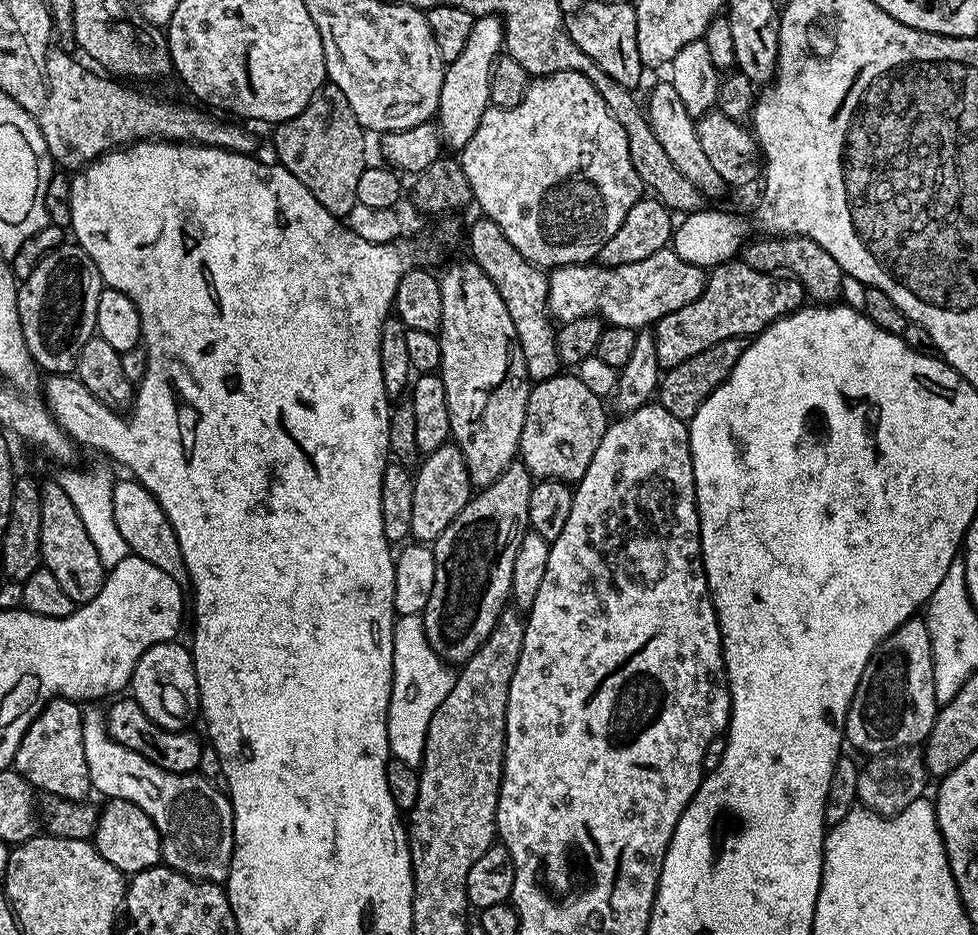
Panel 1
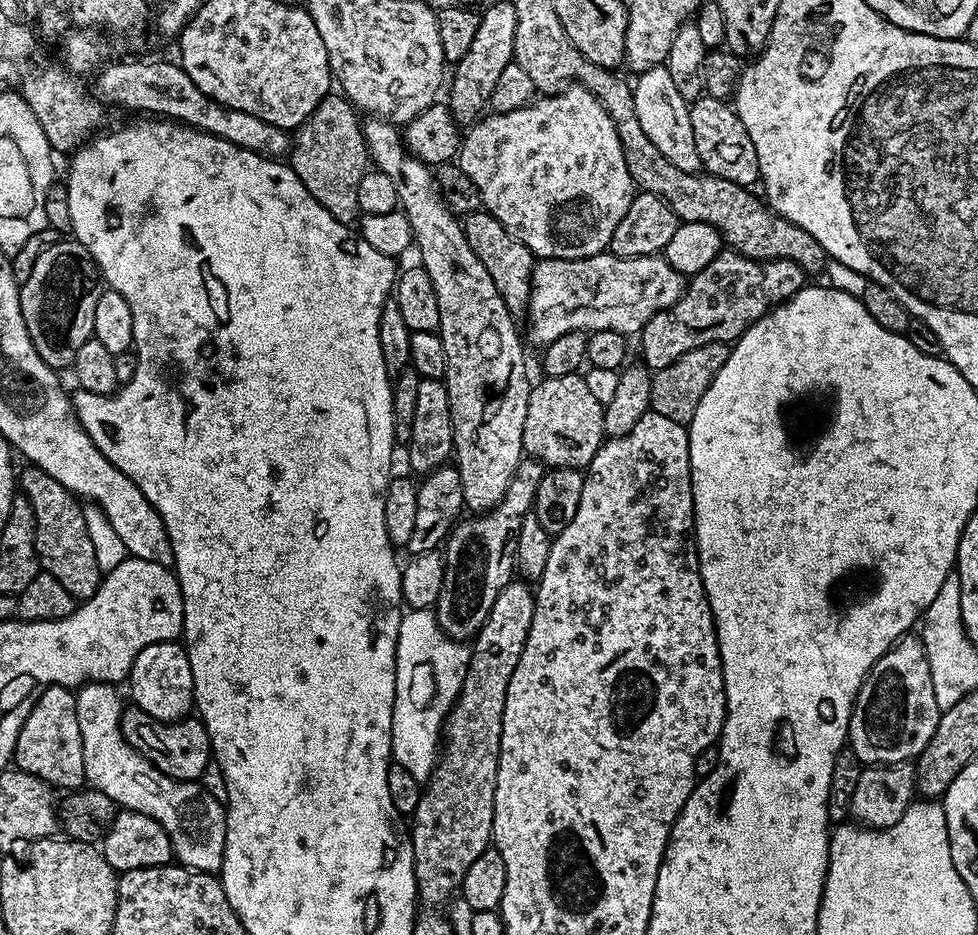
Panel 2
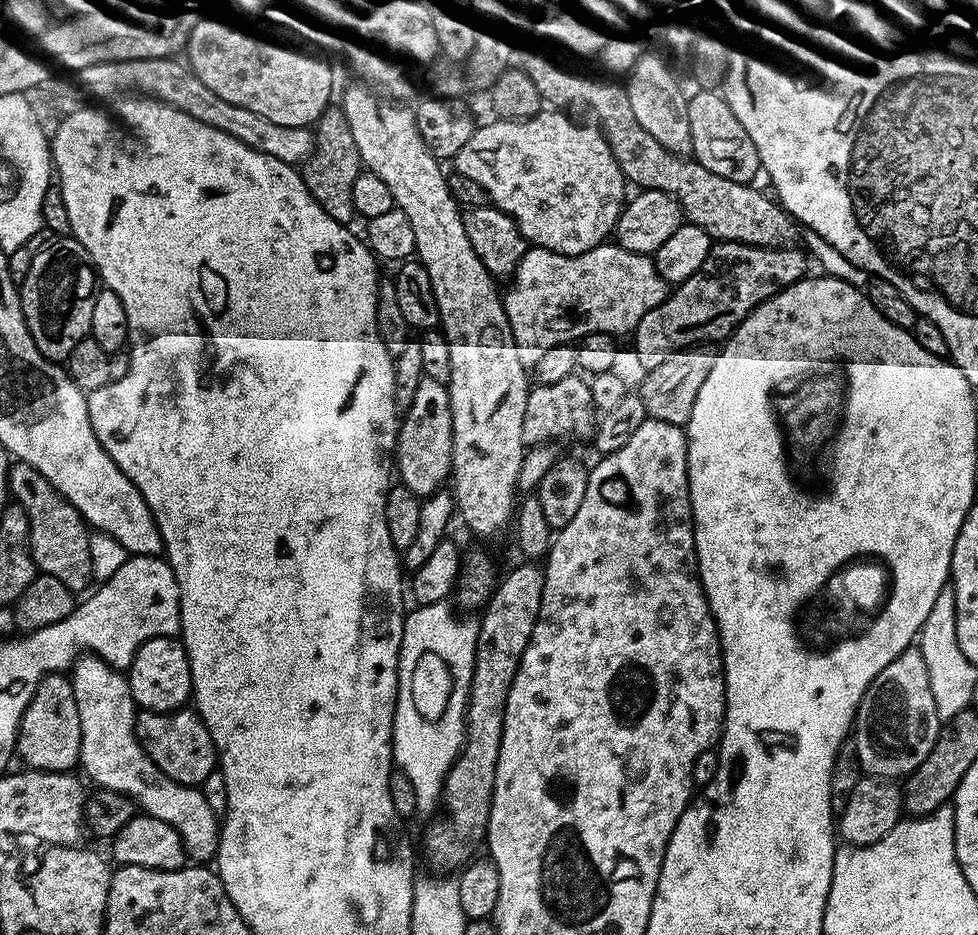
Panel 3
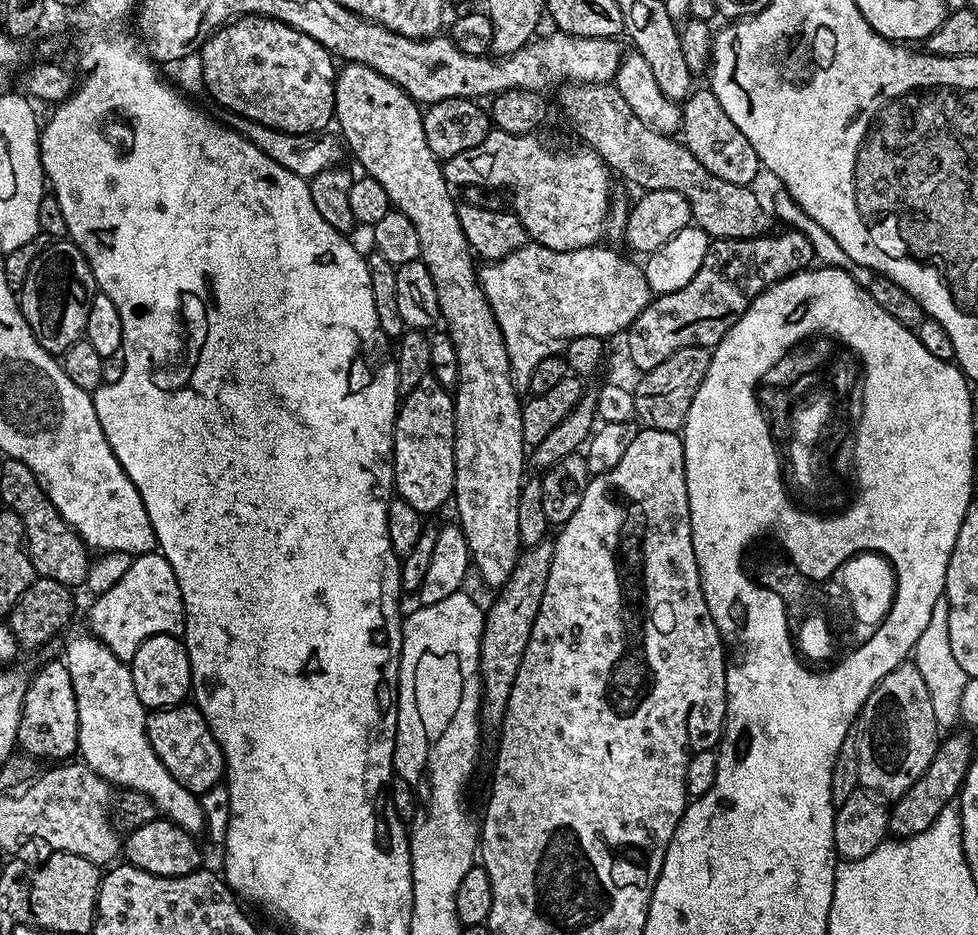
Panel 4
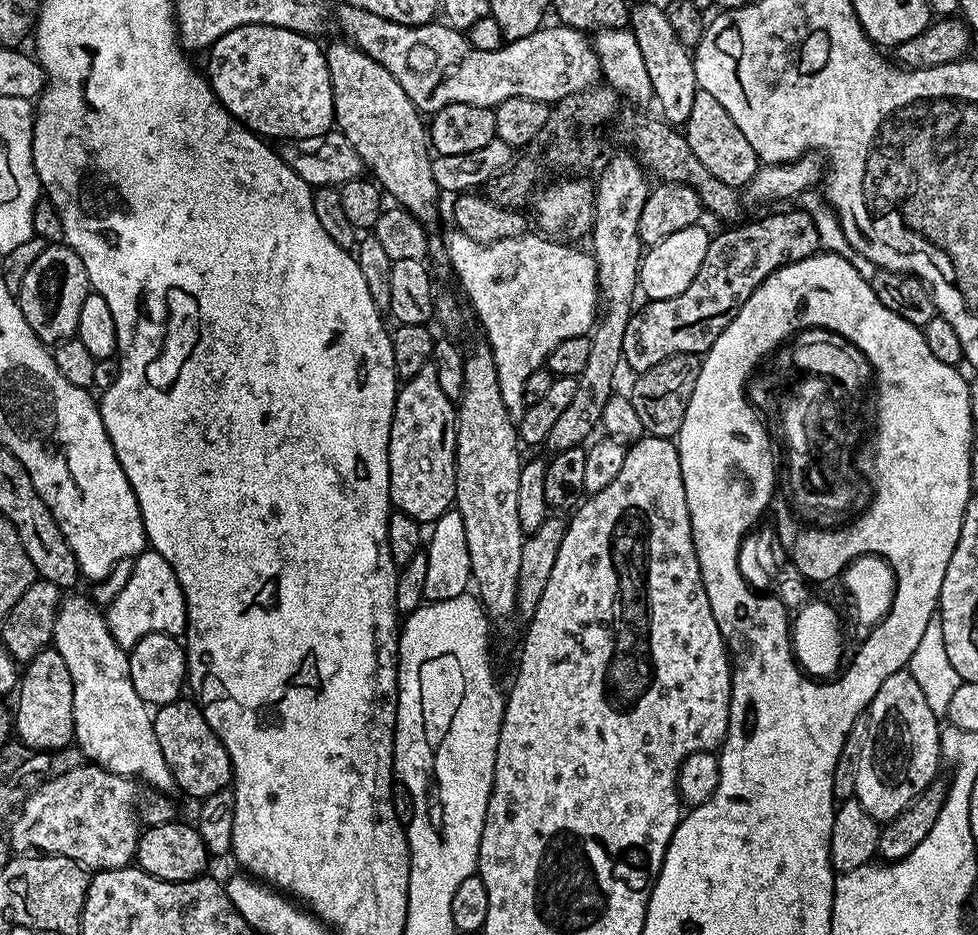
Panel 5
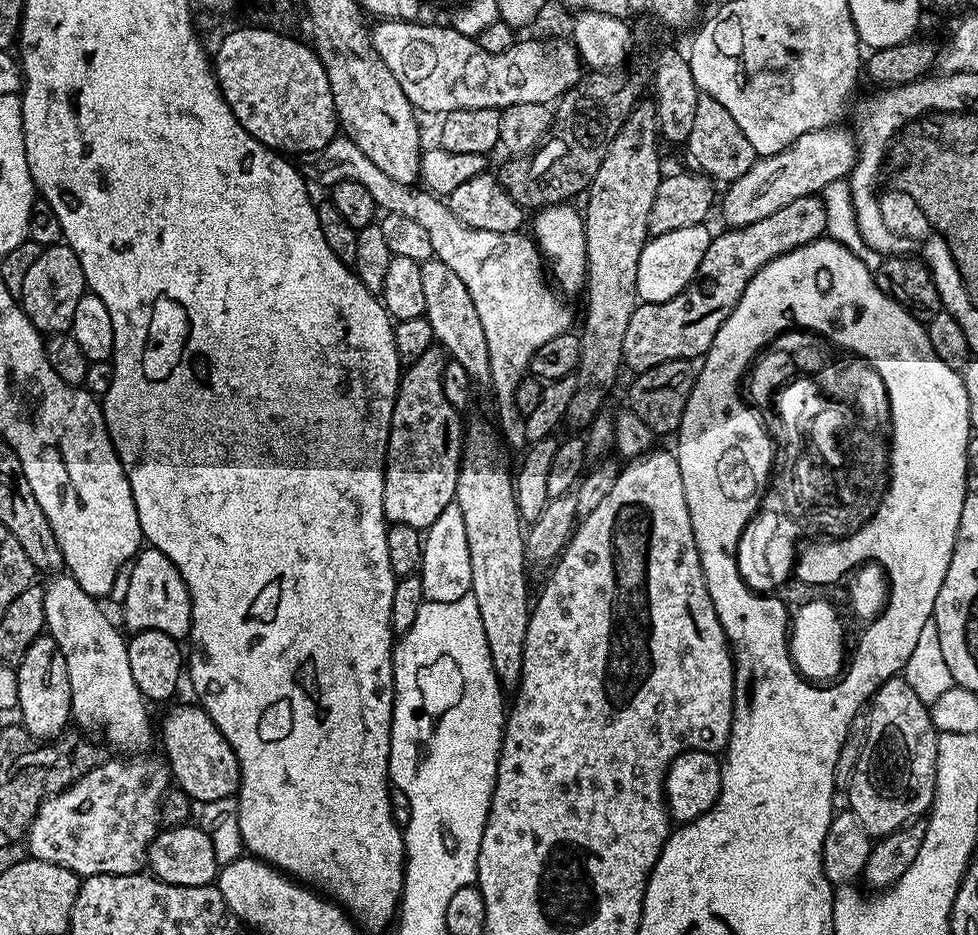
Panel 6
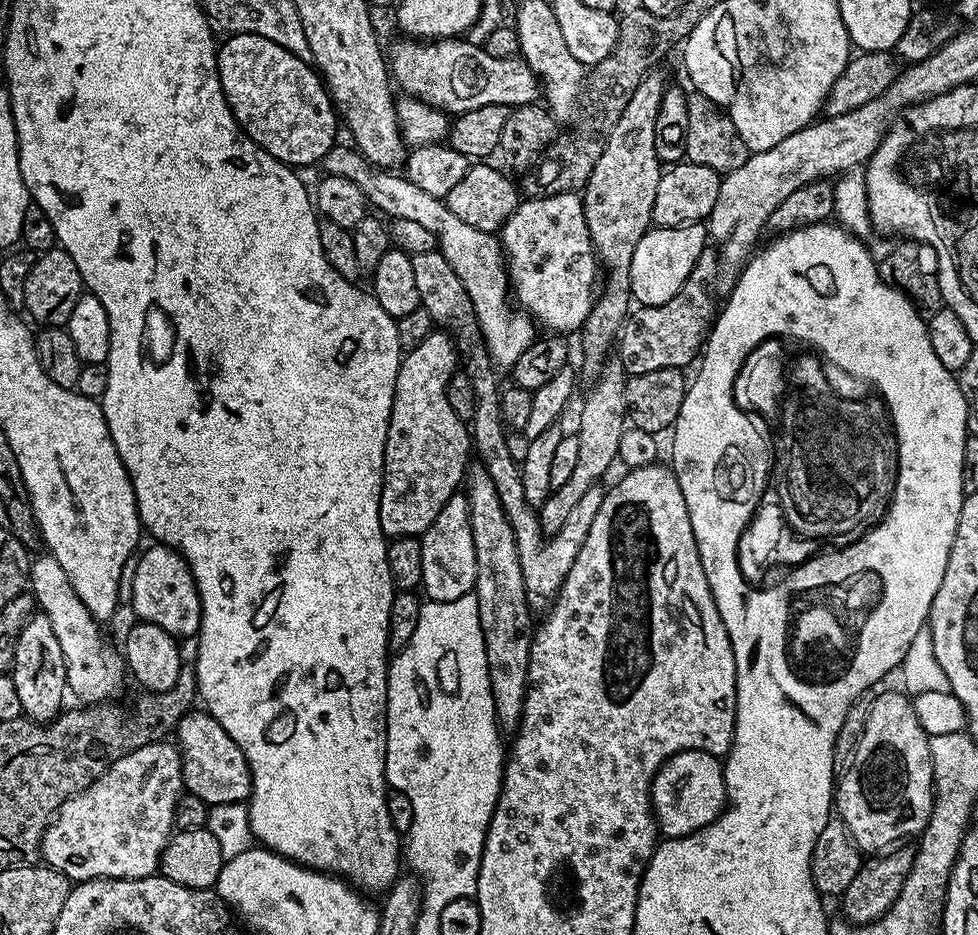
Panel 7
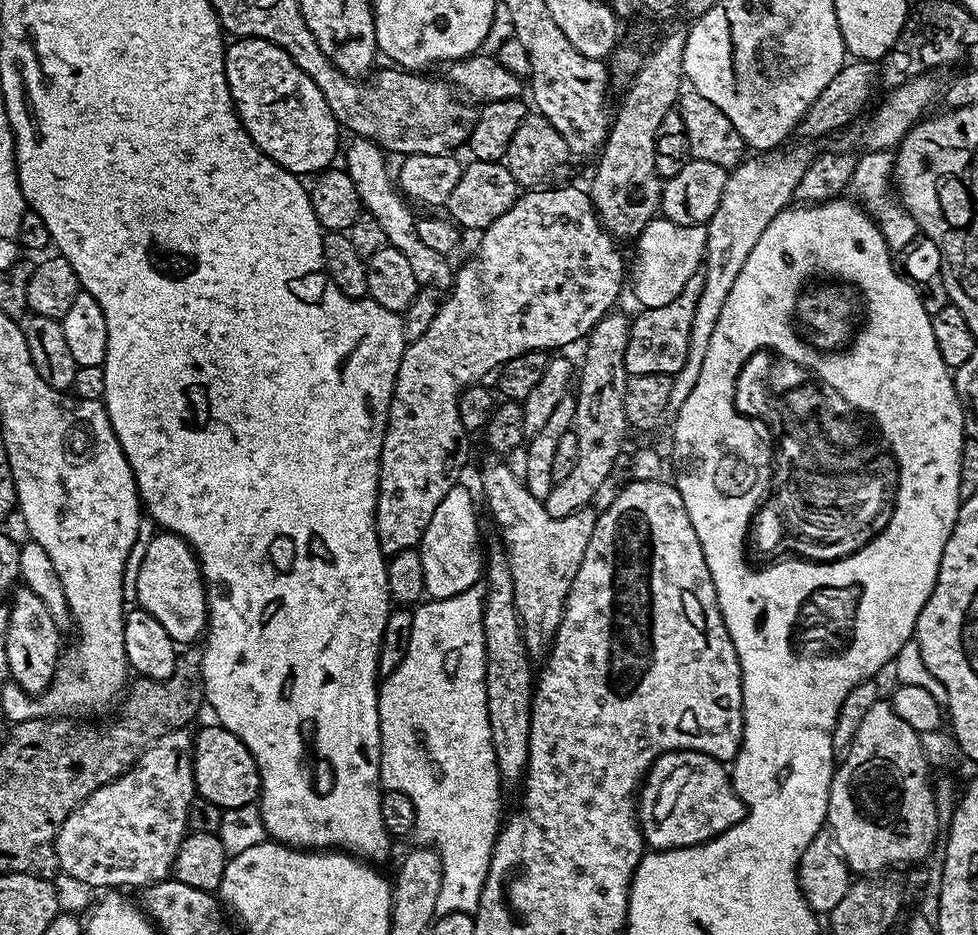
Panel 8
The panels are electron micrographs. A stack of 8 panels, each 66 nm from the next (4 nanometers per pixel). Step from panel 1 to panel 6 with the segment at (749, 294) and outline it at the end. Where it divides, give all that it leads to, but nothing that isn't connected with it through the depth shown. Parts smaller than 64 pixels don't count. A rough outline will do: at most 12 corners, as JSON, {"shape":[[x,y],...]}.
{"shape":[[819,195],[713,235],[694,278],[637,303],[639,374],[703,357],[750,278],[826,233]]}

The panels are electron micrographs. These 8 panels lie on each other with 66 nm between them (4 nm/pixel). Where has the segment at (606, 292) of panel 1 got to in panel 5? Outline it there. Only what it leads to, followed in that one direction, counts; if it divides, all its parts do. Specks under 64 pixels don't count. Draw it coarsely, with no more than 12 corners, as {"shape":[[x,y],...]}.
{"shape":[[448,236],[512,423],[598,319],[591,251]]}

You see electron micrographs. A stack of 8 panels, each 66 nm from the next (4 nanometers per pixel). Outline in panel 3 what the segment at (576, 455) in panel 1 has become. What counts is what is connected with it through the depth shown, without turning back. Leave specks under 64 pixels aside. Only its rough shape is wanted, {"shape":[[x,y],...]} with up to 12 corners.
{"shape":[[574,374],[536,384],[522,418],[525,445],[593,439],[598,411]]}

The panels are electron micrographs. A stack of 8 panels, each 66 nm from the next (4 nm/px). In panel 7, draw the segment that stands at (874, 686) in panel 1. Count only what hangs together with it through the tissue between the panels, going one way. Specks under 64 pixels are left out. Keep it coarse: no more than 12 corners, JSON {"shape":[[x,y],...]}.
{"shape":[[903,691],[872,701],[834,808],[864,854],[919,837],[932,746]]}

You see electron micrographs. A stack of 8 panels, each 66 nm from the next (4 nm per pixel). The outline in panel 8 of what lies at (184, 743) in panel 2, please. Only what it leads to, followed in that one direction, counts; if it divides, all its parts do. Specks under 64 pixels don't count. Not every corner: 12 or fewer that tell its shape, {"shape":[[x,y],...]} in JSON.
{"shape":[[230,730],[195,733],[196,794],[222,810],[257,803],[260,769]]}

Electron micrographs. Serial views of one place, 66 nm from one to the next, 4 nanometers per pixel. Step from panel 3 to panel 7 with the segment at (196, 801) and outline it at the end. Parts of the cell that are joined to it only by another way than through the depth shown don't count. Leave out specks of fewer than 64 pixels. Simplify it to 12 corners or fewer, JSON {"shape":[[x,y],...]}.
{"shape":[[51,554],[31,561],[30,595],[50,618],[81,705],[124,688],[123,655]]}

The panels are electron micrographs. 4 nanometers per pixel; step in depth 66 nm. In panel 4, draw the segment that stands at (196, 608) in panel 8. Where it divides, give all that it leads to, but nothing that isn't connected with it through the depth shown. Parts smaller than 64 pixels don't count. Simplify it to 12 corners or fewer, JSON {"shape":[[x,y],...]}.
{"shape":[[137,555],[88,612],[122,661],[158,634],[183,633],[170,562]]}

